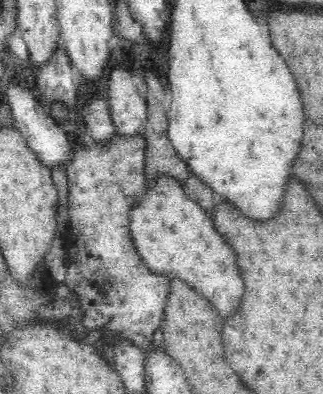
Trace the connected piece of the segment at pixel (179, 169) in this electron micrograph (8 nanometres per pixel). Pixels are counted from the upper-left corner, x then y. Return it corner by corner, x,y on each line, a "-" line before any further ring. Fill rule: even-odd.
145,70
145,72
141,72
141,74
145,79
145,84
147,84
146,121
143,134
146,140
144,168
146,183
152,183
161,173
167,173
167,175
175,177
175,179
182,184
183,179
188,175
189,169
168,137
168,118
163,109
163,97
165,96
166,89
163,88
160,77
157,76
155,72

